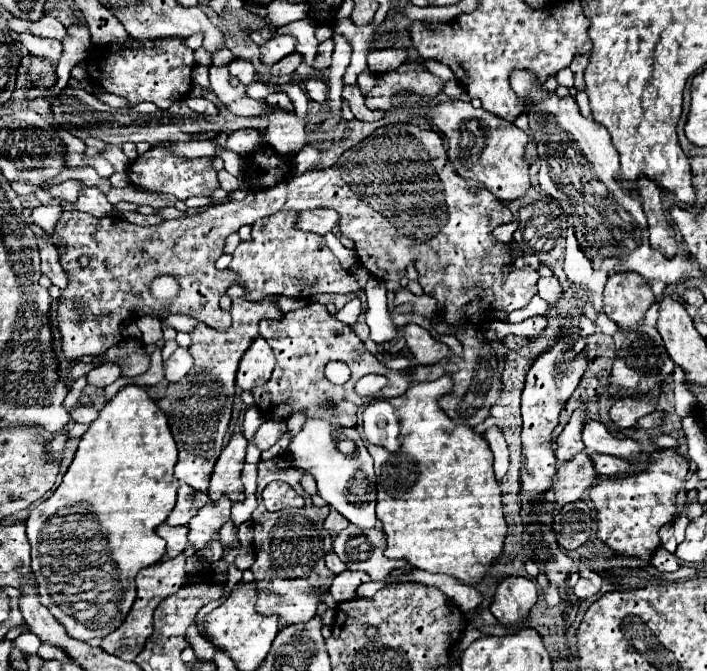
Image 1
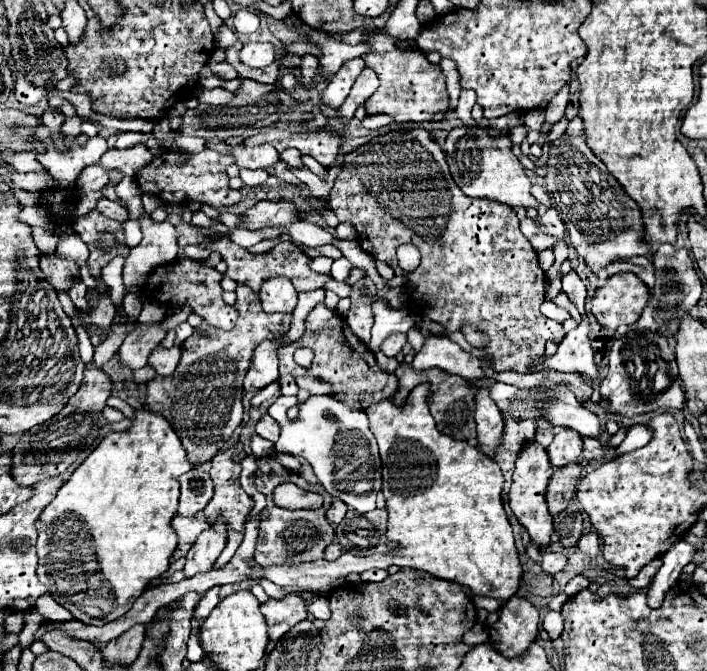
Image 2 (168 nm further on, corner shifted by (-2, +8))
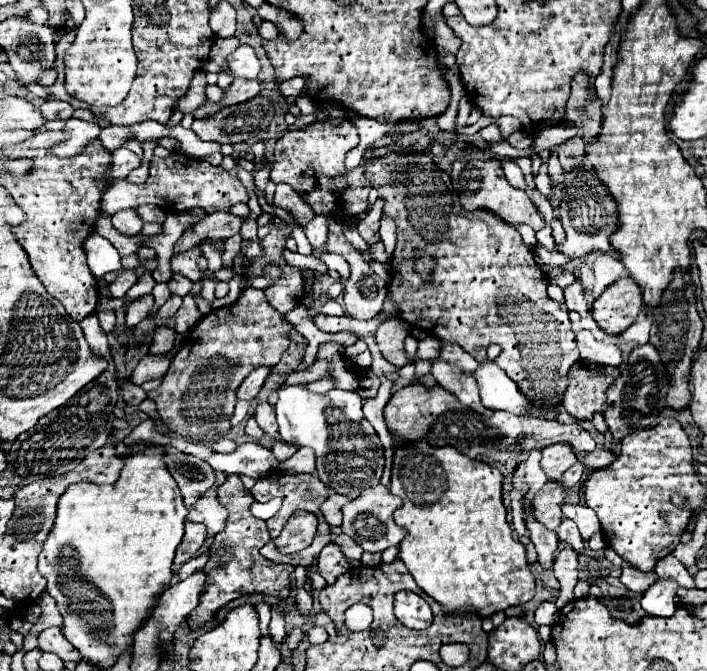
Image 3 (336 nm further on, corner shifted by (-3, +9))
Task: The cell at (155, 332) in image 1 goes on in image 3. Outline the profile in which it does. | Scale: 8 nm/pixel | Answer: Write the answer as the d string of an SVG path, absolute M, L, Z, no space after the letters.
M151 294L141 296L139 300L131 302L129 308L127 308L127 326L135 328L141 320L147 318L147 314L149 314L151 308L153 308L153 296Z

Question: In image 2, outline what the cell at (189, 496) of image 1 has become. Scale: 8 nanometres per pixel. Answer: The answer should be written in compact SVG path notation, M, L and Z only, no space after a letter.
M190 469L178 481L182 495L176 513L182 517L194 517L212 499L212 479L202 469Z

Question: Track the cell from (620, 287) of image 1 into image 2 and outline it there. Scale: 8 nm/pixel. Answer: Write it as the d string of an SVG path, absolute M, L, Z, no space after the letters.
M616 273L594 293L592 313L600 325L616 329L638 321L650 299L650 289L634 273Z

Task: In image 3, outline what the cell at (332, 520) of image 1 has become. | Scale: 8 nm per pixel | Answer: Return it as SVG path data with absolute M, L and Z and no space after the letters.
M331 494L323 504L321 504L321 512L323 512L323 518L329 526L341 526L341 508L349 502L347 496L343 494Z

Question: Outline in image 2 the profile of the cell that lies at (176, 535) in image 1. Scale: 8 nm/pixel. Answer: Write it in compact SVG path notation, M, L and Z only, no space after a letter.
M174 517L172 519L172 529L178 535L178 547L174 551L174 559L182 557L188 553L188 549L192 547L192 543L196 541L196 537L208 527L206 521L198 521L194 517Z

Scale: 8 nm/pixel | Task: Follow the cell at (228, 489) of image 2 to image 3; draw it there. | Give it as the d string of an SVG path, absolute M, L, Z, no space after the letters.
M237 474L227 476L227 482L219 488L219 502L229 510L229 520L225 530L219 532L217 538L213 538L215 542L209 550L209 560L205 564L207 570L205 590L201 592L197 608L187 618L191 630L197 630L203 624L207 624L219 608L223 608L225 604L243 594L271 594L281 602L285 602L291 592L291 574L295 567L291 564L269 562L259 554L261 546L269 542L269 532L265 522L251 514L249 510L253 504L251 492L243 486Z

